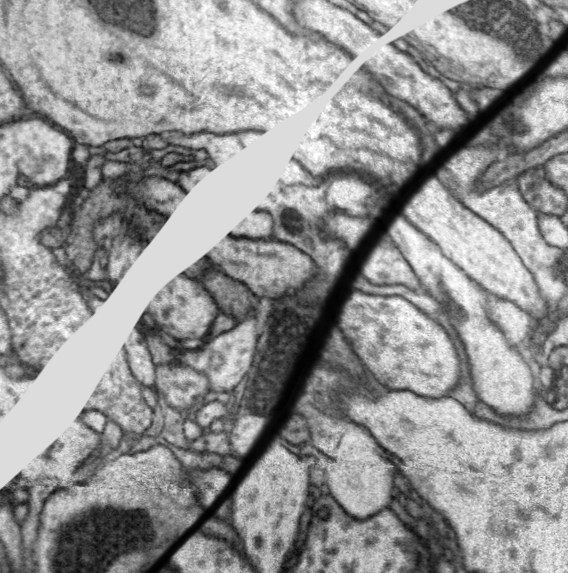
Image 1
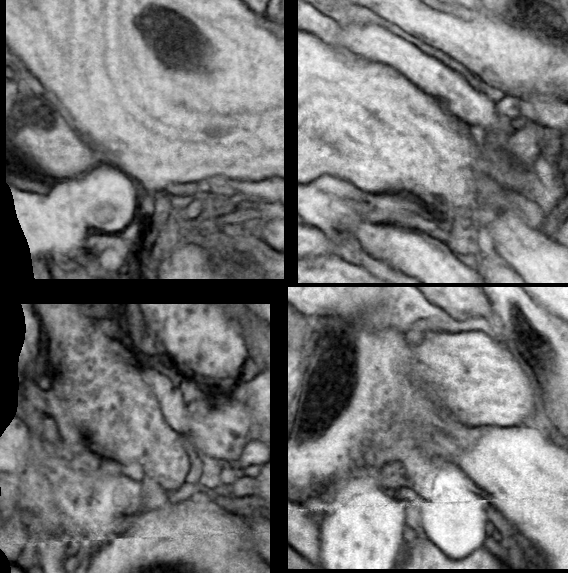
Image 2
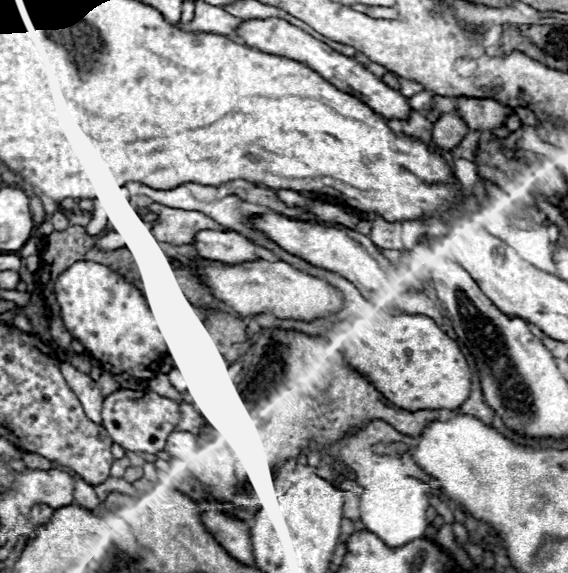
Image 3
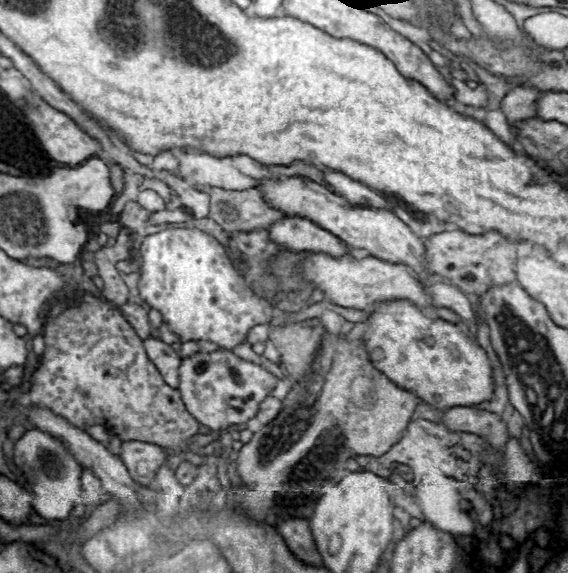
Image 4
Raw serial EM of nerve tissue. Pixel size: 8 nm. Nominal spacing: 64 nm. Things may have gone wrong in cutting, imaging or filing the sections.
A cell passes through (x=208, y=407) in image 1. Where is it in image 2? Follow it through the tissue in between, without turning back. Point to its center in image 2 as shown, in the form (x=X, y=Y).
(x=255, y=454)

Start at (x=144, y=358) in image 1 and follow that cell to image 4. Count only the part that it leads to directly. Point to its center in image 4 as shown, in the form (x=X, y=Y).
(x=161, y=355)

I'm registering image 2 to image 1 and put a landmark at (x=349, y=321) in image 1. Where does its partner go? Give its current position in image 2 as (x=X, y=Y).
(x=438, y=361)

